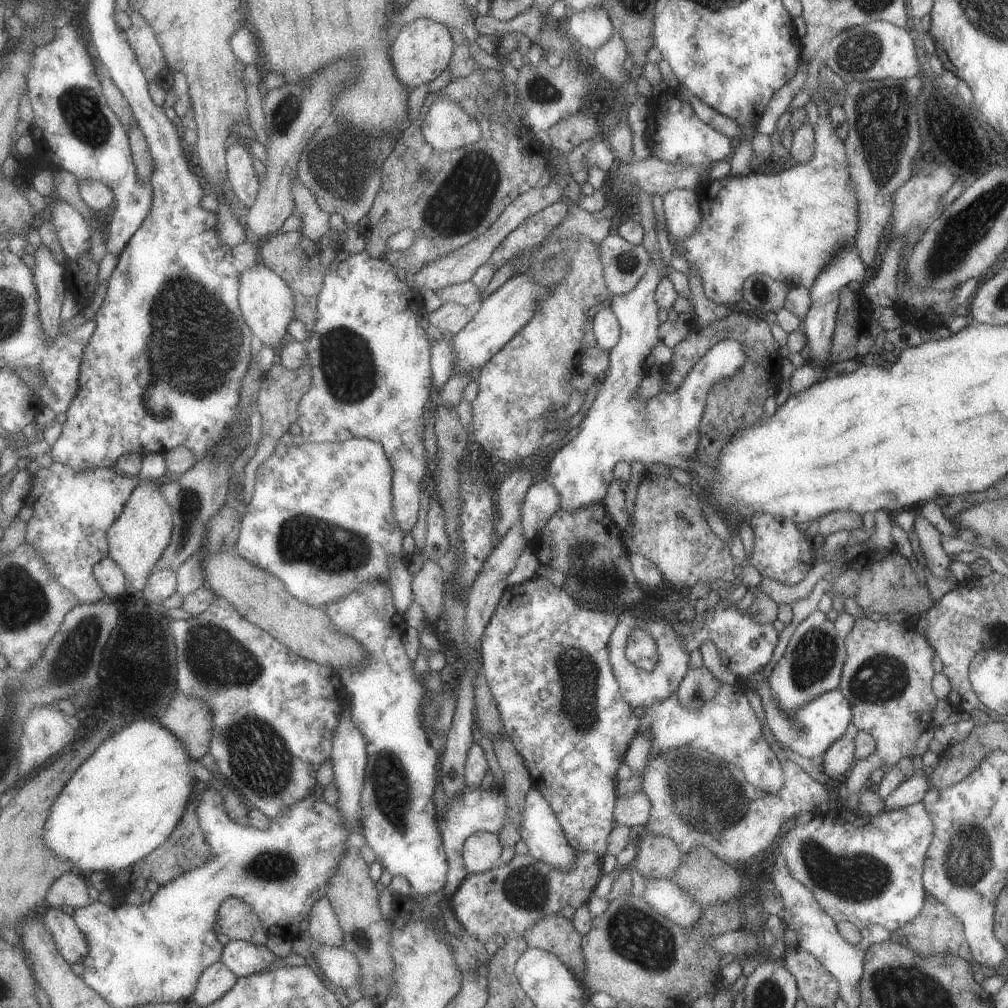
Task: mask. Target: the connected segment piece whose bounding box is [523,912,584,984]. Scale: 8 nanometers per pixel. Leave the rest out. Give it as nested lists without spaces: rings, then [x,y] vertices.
[[[562,912],[545,915],[523,935],[530,947],[542,947],[559,956],[582,984],[583,936],[577,932],[570,918]]]

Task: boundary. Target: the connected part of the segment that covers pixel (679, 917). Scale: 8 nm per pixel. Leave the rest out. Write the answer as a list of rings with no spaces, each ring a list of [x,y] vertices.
[[[643,879],[643,881],[645,890],[641,898],[655,912],[658,912],[662,917],[669,919],[673,924],[679,925],[684,929],[694,928],[694,924],[700,919],[702,906],[686,890],[683,890],[671,879]]]

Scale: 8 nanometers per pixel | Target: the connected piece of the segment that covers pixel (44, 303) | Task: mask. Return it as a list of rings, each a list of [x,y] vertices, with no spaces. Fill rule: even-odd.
[[[41,244],[35,250],[34,277],[40,294],[40,315],[46,335],[49,339],[57,339],[65,323],[61,322],[61,308],[65,302],[67,282],[65,268],[60,265],[55,255]]]

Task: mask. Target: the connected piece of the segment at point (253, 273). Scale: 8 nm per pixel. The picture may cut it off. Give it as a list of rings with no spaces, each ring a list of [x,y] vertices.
[[[265,263],[243,270],[240,307],[246,316],[247,324],[250,324],[255,334],[256,341],[279,351],[290,339],[287,330],[289,324],[296,319],[296,296],[290,284]]]

